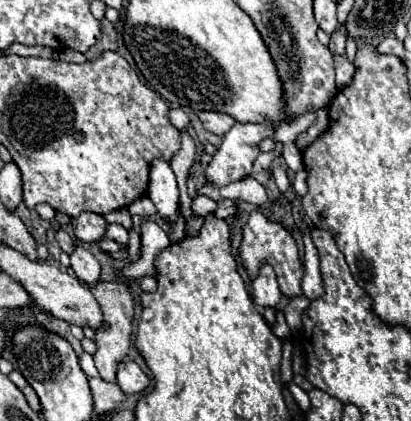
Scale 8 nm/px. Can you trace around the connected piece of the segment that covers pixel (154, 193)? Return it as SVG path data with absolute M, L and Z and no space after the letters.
M154 160L152 170L150 170L148 196L156 204L156 210L162 216L162 220L172 226L176 222L176 214L178 214L178 208L180 208L180 198L178 198L176 176L174 176L168 162Z

